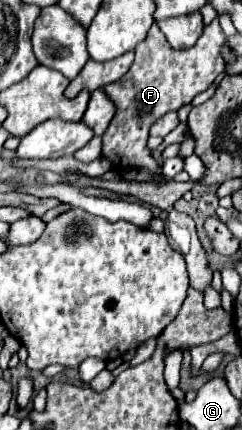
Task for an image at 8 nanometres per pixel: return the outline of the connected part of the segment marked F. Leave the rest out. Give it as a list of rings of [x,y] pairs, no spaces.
[[[214,18],[204,28],[204,34],[196,42],[196,46],[188,50],[174,50],[158,24],[152,24],[146,40],[136,46],[136,58],[130,70],[120,80],[104,86],[104,92],[116,106],[116,114],[108,130],[102,134],[102,158],[106,158],[116,172],[124,172],[130,168],[158,172],[162,168],[154,158],[154,150],[148,148],[150,126],[166,112],[178,110],[180,106],[192,102],[196,94],[206,90],[216,80],[216,76],[224,72],[224,44],[226,36],[218,24],[218,18]]]

